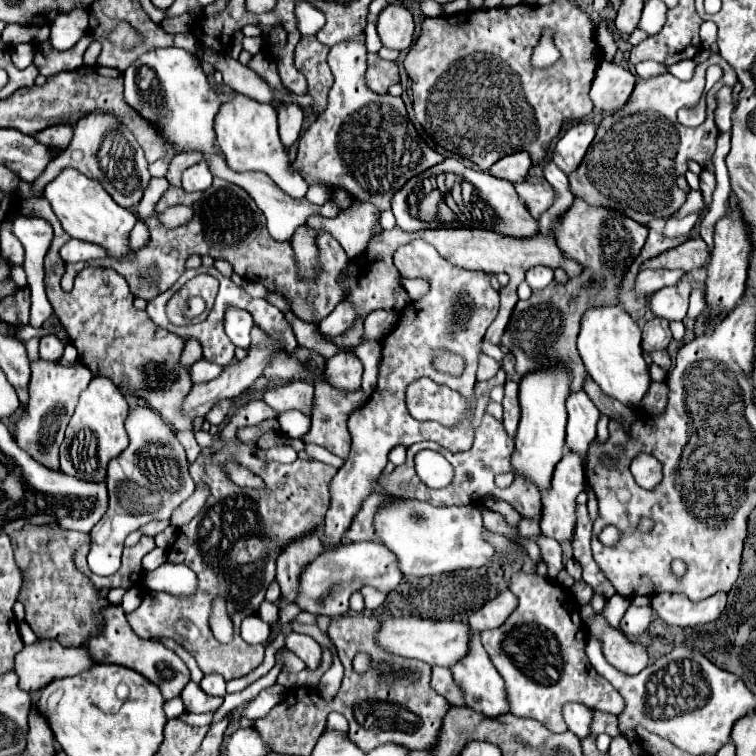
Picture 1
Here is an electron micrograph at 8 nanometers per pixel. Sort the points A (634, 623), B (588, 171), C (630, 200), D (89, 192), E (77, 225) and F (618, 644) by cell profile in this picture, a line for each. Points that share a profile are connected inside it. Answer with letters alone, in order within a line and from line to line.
A
B C
D E
F

